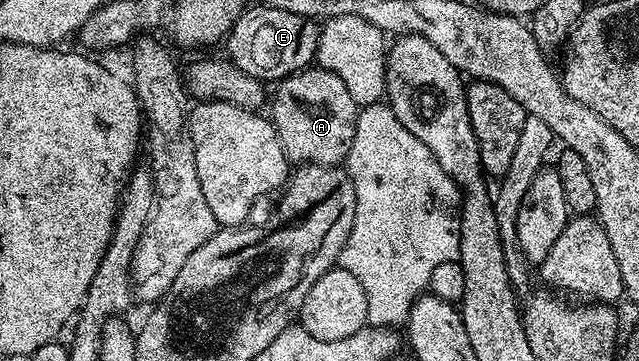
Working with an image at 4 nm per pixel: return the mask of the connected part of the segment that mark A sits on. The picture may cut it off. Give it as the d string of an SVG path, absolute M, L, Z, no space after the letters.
M307 67L277 82L269 102L269 120L278 132L287 161L298 165L341 166L356 135L358 106L339 75L319 67Z

